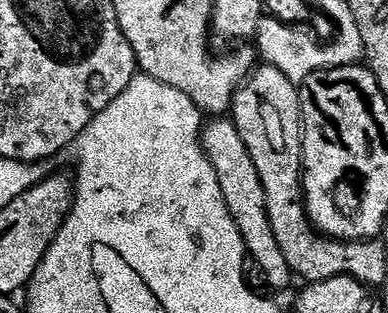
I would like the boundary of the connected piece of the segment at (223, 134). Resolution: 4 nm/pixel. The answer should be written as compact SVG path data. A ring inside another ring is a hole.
M211 119L202 130L202 149L206 151L208 162L212 162L212 170L216 170L228 214L232 214L236 222L236 230L240 230L247 257L262 271L263 278L272 287L288 287L290 280L292 281L292 273L276 242L276 234L272 234L272 222L268 222L264 182L260 182L256 162L252 162L252 154L248 154L248 146L244 146L244 138L240 138L240 130L236 130L233 119Z

